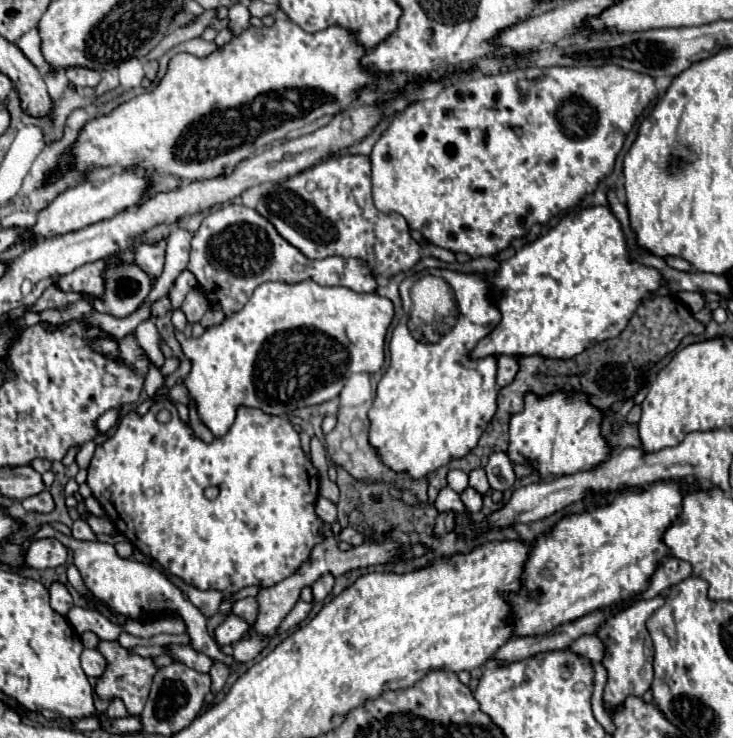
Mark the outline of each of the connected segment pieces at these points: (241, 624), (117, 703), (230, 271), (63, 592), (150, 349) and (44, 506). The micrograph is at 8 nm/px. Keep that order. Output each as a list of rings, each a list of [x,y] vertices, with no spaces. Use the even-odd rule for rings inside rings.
[[[228,614],[224,618],[224,622],[216,628],[216,642],[220,646],[226,644],[236,644],[242,636],[246,636],[246,632],[250,630],[250,624],[242,618],[238,618],[236,614]]]
[[[112,698],[112,700],[110,700],[110,706],[108,706],[108,710],[106,710],[106,716],[108,716],[110,720],[118,720],[118,718],[128,718],[128,716],[132,716],[132,714],[126,710],[126,706],[124,706],[124,702],[122,702],[120,698]]]
[[[228,204],[204,218],[192,238],[188,268],[198,278],[200,290],[206,298],[218,302],[226,316],[238,312],[256,286],[264,282],[314,280],[320,286],[346,286],[354,292],[376,290],[374,270],[370,270],[366,262],[358,262],[356,258],[346,260],[340,256],[310,260],[296,246],[290,246],[290,242],[286,242],[256,210],[238,204]]]
[[[54,582],[54,584],[50,586],[50,604],[52,604],[52,608],[54,608],[58,614],[62,614],[62,616],[68,614],[68,610],[72,608],[72,596],[70,596],[70,592],[66,590],[64,584]]]
[[[152,318],[146,320],[146,322],[142,322],[142,324],[138,324],[136,338],[138,338],[140,346],[148,354],[154,354],[154,350],[158,350],[162,354],[162,346],[160,346],[162,344],[162,336],[160,336],[160,332],[158,332],[158,328],[156,328],[156,324],[154,324]]]
[[[44,490],[44,492],[36,494],[36,496],[24,498],[22,500],[22,506],[28,512],[40,512],[40,514],[50,514],[56,508],[54,506],[54,500],[52,500],[52,494],[48,490]]]

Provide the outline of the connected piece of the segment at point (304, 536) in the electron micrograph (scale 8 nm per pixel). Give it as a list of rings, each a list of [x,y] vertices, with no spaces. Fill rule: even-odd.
[[[172,402],[152,404],[152,408],[148,410],[146,416],[138,416],[136,412],[130,412],[130,414],[120,418],[120,424],[118,424],[116,432],[102,446],[96,446],[94,458],[92,458],[92,462],[88,466],[88,486],[90,486],[92,494],[94,494],[94,498],[102,504],[108,520],[114,524],[114,528],[120,534],[124,534],[130,540],[132,546],[136,546],[144,556],[160,562],[172,576],[180,578],[182,582],[186,582],[186,584],[190,584],[190,586],[194,586],[198,590],[236,592],[236,590],[242,590],[246,586],[260,586],[260,588],[274,586],[280,580],[294,574],[298,570],[298,566],[310,556],[312,546],[316,546],[322,540],[322,536],[318,534],[322,522],[318,520],[318,516],[314,512],[314,502],[316,502],[316,496],[318,496],[318,472],[312,466],[312,462],[308,462],[306,456],[304,456],[298,432],[292,428],[288,418],[268,416],[268,414],[264,414],[260,410],[254,410],[254,408],[240,408],[238,414],[236,414],[236,422],[228,430],[228,434],[222,436],[222,438],[214,438],[212,444],[204,444],[202,440],[198,440],[192,434],[192,430],[180,420],[178,410],[176,410],[176,406]],[[162,408],[166,408],[172,414],[170,422],[166,422],[166,424],[156,420],[158,410],[162,410]],[[208,486],[218,486],[220,488],[220,494],[218,494],[216,500],[206,500],[204,488],[208,488]]]

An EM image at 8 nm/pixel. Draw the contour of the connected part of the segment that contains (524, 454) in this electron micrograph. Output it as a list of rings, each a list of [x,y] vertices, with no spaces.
[[[556,392],[546,398],[526,394],[522,412],[510,420],[510,448],[512,462],[528,460],[542,476],[564,476],[578,470],[590,470],[602,464],[608,456],[606,440],[600,436],[602,414],[590,406],[582,394]]]

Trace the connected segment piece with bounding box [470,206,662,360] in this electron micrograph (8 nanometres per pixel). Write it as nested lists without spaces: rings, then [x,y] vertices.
[[[596,206],[570,212],[560,220],[558,226],[550,228],[548,234],[524,246],[520,250],[520,256],[516,252],[512,258],[504,260],[498,272],[490,278],[490,284],[500,286],[496,304],[502,314],[502,320],[492,334],[478,342],[470,358],[476,360],[486,356],[508,354],[516,358],[542,356],[566,360],[580,354],[584,348],[590,348],[592,344],[616,338],[626,328],[640,300],[660,288],[662,276],[658,270],[630,260],[620,222],[616,220],[610,208]]]

